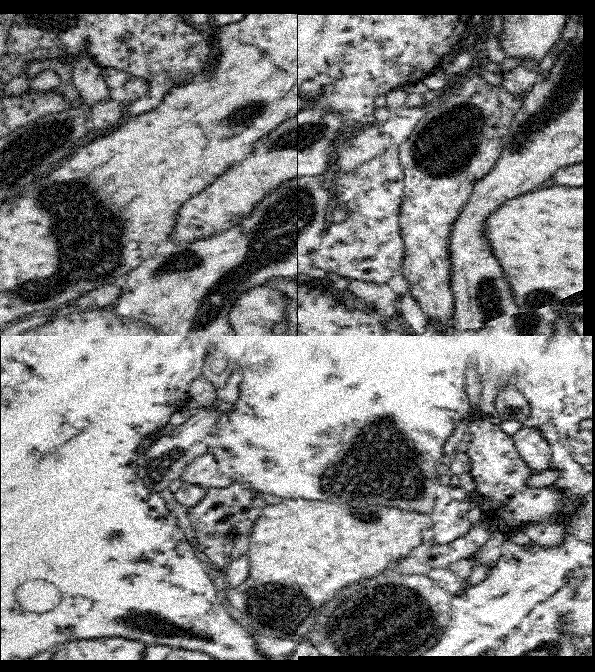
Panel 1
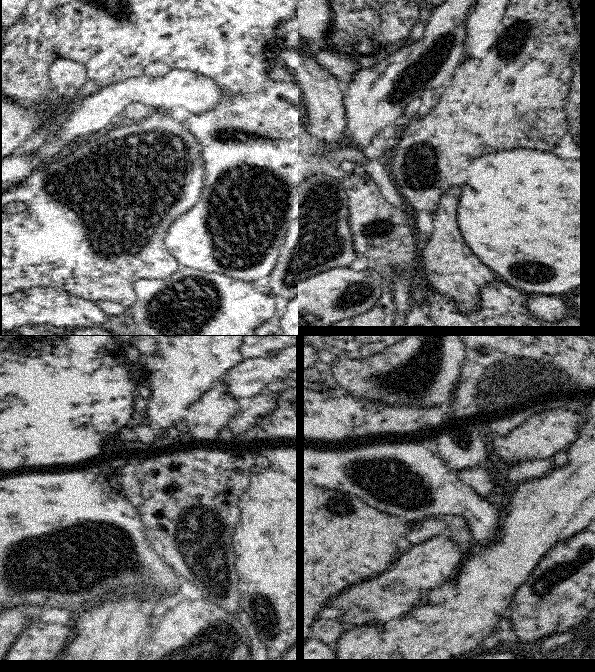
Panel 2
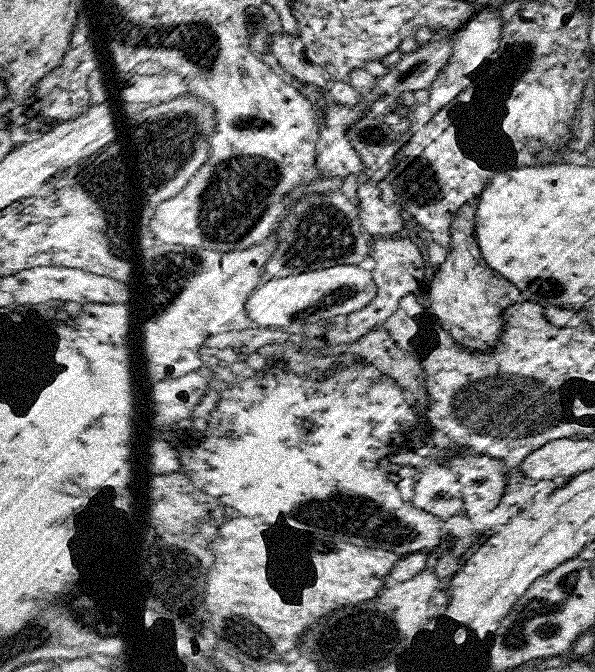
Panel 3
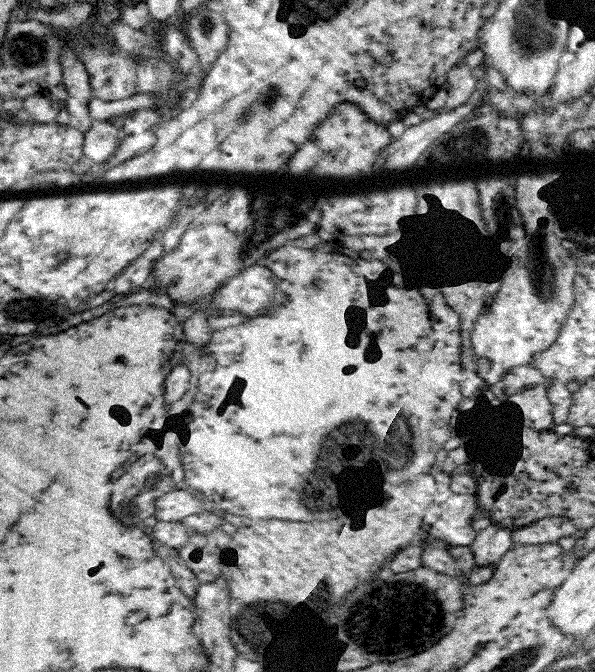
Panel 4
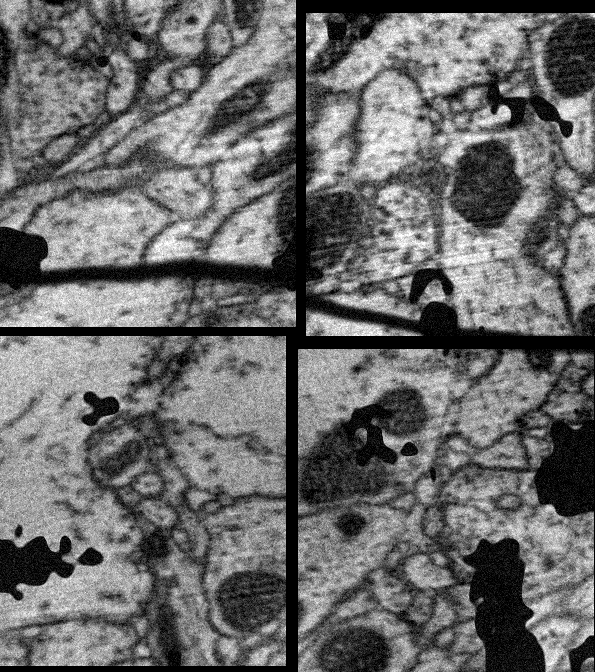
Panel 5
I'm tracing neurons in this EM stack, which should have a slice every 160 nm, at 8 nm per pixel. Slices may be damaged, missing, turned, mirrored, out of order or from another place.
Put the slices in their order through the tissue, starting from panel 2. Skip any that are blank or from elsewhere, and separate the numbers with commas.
2, 3, 1, 4, 5

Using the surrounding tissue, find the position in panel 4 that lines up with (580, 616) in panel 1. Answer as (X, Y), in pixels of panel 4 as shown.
(593, 585)

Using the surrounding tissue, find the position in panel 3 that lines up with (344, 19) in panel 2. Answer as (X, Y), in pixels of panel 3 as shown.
(327, 17)

